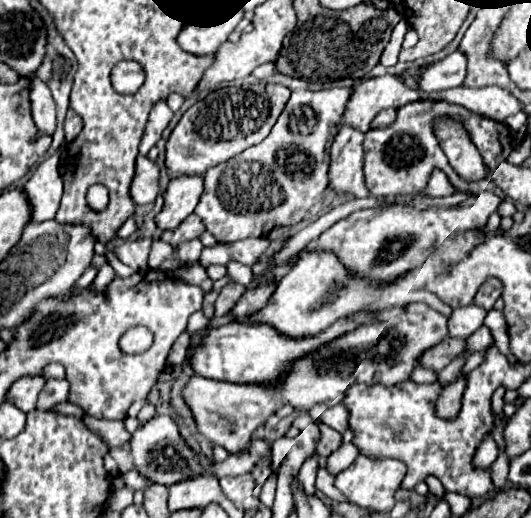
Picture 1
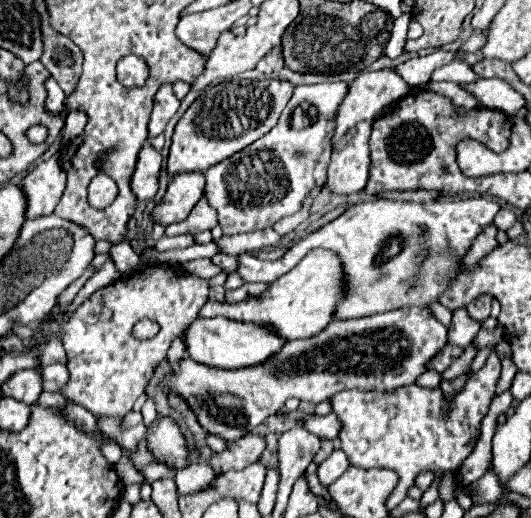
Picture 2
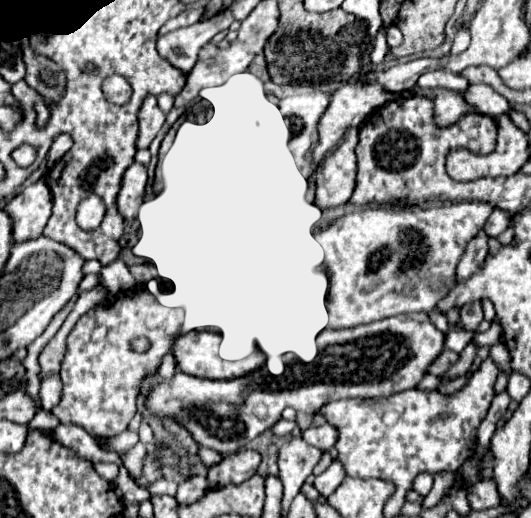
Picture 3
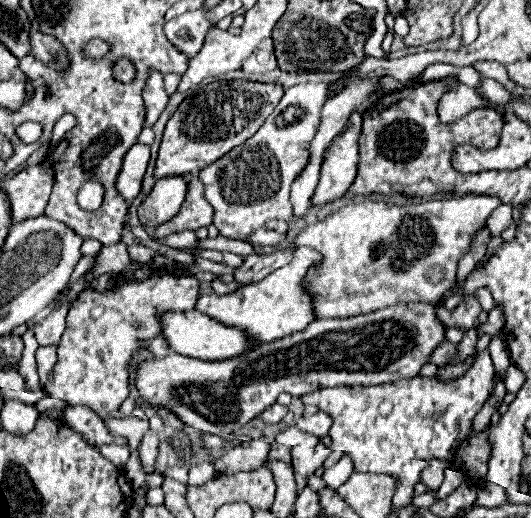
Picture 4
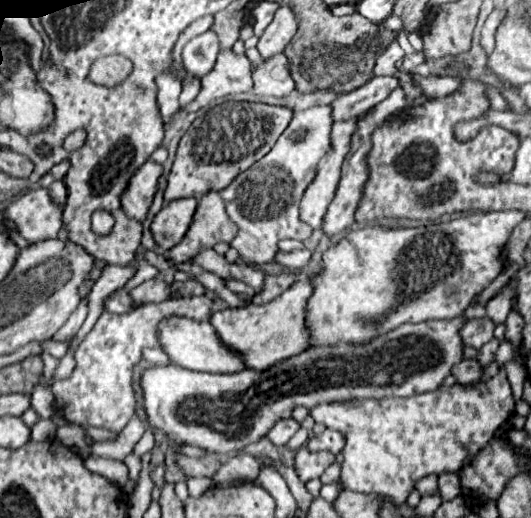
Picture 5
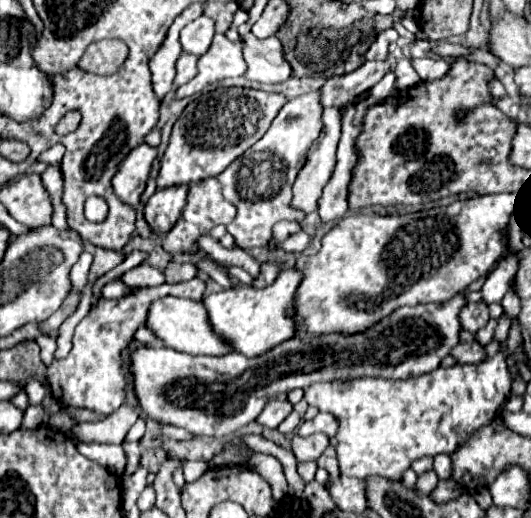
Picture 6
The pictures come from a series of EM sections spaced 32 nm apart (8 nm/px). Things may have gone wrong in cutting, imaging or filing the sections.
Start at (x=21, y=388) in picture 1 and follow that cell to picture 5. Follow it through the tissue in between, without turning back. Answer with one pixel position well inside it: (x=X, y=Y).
(x=14, y=405)

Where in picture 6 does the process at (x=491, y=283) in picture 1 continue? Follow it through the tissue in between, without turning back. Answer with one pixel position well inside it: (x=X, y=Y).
(x=474, y=316)

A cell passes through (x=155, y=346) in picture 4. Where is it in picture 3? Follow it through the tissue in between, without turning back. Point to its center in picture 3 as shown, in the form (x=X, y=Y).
(x=168, y=368)

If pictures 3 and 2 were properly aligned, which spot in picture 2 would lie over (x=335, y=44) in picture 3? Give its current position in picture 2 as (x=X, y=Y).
(x=352, y=34)

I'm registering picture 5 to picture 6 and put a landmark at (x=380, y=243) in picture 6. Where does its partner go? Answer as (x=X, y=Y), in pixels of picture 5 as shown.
(x=385, y=259)

